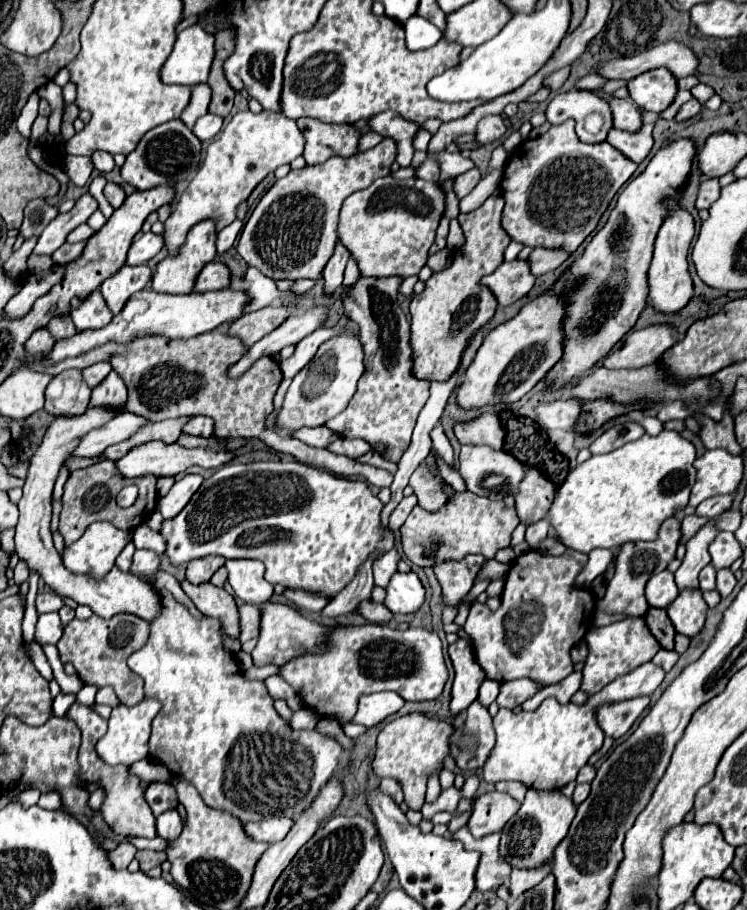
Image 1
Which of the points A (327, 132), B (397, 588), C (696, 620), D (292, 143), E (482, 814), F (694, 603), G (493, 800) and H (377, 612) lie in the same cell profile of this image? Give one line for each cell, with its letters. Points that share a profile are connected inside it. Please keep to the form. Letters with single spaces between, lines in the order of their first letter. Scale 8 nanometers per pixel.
A
B
C F
D
E G
H

